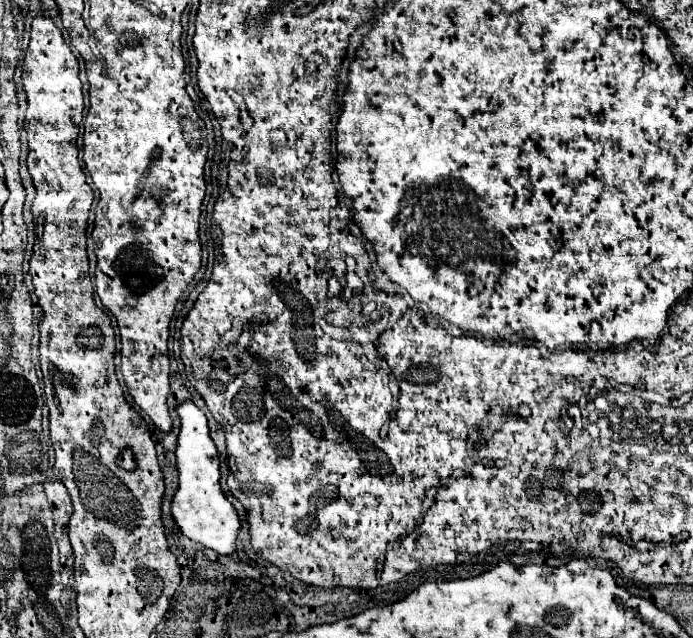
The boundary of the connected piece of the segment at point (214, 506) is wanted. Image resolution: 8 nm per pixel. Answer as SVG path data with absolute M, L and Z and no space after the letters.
M192 400L178 404L176 412L180 416L180 434L176 440L178 490L172 498L172 520L186 538L218 554L232 554L236 550L240 520L232 502L220 490L220 458L210 438L206 416Z

